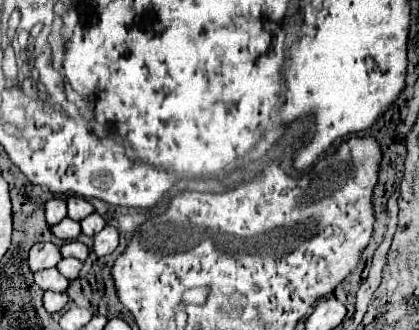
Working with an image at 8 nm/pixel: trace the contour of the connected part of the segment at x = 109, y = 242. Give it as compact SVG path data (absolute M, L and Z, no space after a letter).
M105 226L105 230L101 230L99 234L93 236L93 242L95 242L93 244L93 252L97 256L107 256L117 248L119 234L117 234L117 230L113 226Z

